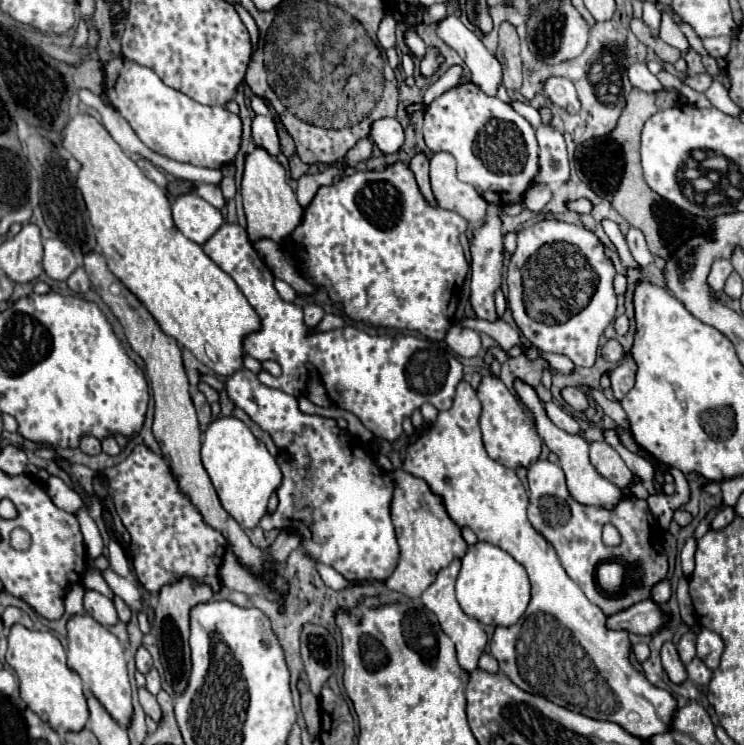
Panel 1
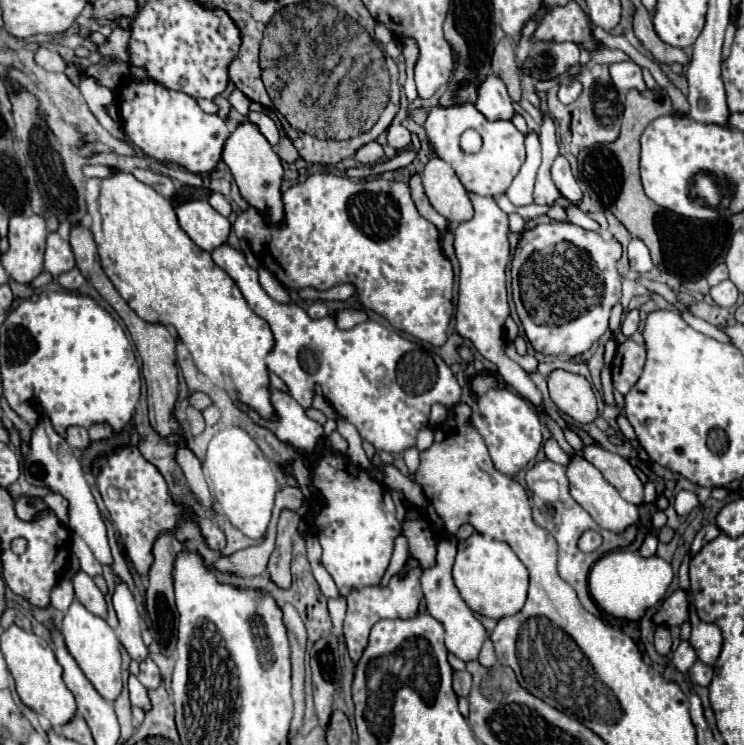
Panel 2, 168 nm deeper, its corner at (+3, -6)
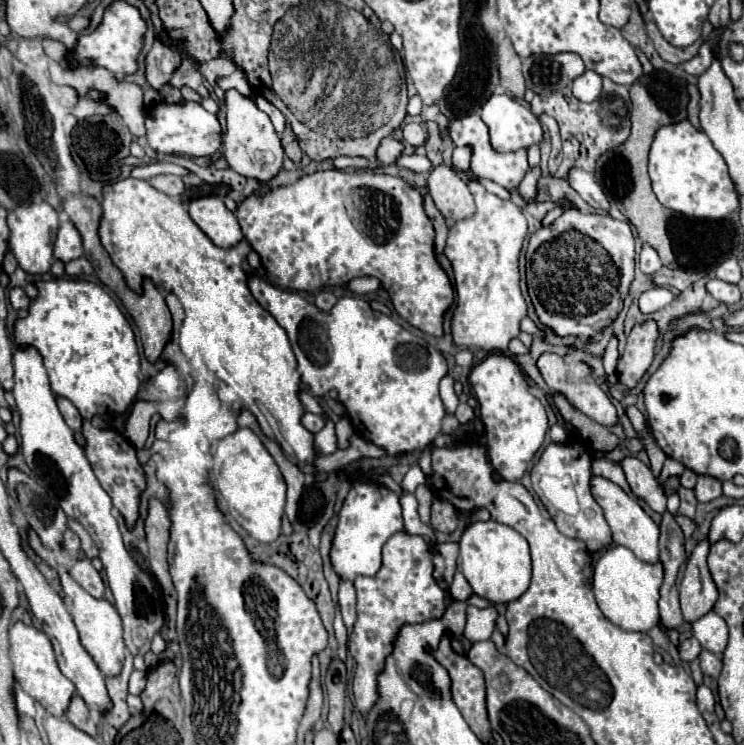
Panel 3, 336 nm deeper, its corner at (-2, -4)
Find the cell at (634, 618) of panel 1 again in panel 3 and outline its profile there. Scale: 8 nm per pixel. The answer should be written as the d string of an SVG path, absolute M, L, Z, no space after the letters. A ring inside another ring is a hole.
M703 540L695 546L691 558L687 560L687 570L681 580L681 610L685 622L695 622L705 616L717 602L717 586L713 584L713 576L707 568L709 540Z

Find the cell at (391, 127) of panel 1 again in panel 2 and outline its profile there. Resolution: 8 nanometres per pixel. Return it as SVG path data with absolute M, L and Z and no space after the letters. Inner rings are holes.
M401 89L401 99L400 99L400 112L396 115L392 123L390 124L390 128L388 128L388 132L386 132L386 138L388 138L388 146L390 148L394 148L396 152L402 152L408 144L410 144L410 130L406 130L404 126L402 126L402 120L406 116L406 109L408 109L409 102L403 89Z

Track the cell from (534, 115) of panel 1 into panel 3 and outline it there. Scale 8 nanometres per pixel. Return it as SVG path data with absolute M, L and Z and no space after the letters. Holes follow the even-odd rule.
M533 168L533 170L527 172L527 176L523 178L523 182L519 184L519 192L521 192L521 196L525 200L533 200L535 198L535 184L539 180L539 174L541 174L541 170Z

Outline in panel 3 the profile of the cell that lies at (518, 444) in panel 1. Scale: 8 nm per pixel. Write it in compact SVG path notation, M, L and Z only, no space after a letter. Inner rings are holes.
M489 354L481 364L471 370L469 380L479 402L481 422L485 426L485 436L489 442L491 464L505 480L517 482L523 478L531 458L545 440L545 434L549 430L547 412L543 404L533 394L529 394L525 374L515 358L509 354Z

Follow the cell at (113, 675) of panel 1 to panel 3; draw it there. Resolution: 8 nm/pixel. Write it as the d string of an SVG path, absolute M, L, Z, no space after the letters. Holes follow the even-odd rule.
M61 574L61 584L65 594L73 600L71 616L79 630L81 644L91 654L95 664L105 676L117 676L121 672L121 664L125 660L125 644L123 644L123 624L121 616L117 614L115 606L105 598L93 598L89 592L85 592L77 582L69 578L69 574Z

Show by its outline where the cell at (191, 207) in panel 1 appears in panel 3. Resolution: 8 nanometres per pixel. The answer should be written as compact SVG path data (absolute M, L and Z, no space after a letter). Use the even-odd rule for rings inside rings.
M217 196L197 198L189 204L193 222L217 244L219 248L231 248L243 238L241 226L231 210Z

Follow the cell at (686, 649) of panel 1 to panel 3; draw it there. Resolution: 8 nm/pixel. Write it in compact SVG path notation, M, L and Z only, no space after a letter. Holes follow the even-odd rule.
M695 636L687 638L687 640L681 644L681 648L679 648L679 656L681 656L681 660L685 660L685 662L695 660L695 658L699 656L699 652L701 652L701 644L699 644L699 640L697 640Z

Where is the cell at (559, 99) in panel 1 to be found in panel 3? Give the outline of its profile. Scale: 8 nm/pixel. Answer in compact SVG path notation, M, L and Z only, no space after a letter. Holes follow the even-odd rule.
M585 70L579 78L573 80L571 84L571 90L573 90L573 96L579 98L581 102L593 102L599 98L601 90L603 90L603 84L601 84L601 76L593 70Z

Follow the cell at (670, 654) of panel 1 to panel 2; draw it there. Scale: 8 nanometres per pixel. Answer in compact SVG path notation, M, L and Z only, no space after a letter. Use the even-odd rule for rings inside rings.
M658 626L658 628L656 628L654 646L656 646L656 652L658 652L660 656L668 656L668 654L670 654L672 638L670 638L670 632L668 632L668 628L666 628L666 626Z

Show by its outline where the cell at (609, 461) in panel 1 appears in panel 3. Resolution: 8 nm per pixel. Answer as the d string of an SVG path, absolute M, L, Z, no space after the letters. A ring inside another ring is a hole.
M627 456L621 462L627 482L631 486L631 492L639 498L643 498L651 510L659 514L663 514L667 510L667 494L663 490L663 486L659 484L659 480L653 476L651 468L645 466L639 458L635 456Z

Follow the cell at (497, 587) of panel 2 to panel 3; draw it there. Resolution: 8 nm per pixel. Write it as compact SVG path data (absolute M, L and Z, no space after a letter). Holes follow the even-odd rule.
M495 520L471 522L459 542L459 568L473 592L491 604L517 600L531 582L531 556L527 540L511 526Z

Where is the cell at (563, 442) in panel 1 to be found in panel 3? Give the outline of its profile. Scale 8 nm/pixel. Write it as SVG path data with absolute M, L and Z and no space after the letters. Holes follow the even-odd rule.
M595 476L591 480L591 492L597 500L597 504L603 508L605 512L605 520L611 526L613 532L613 544L621 544L629 550L633 550L633 554L649 564L655 564L659 560L659 526L643 512L643 508L617 484Z

